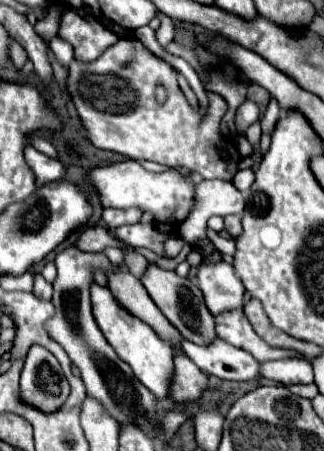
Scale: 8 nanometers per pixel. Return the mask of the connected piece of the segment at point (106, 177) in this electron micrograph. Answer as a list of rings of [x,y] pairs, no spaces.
[[[123,160],[109,166],[99,166],[87,170],[87,184],[99,194],[103,208],[141,208],[143,212],[151,212],[155,222],[169,222],[173,214],[189,214],[195,208],[195,180],[193,174],[181,174],[179,170],[165,172],[147,172],[135,160]]]

